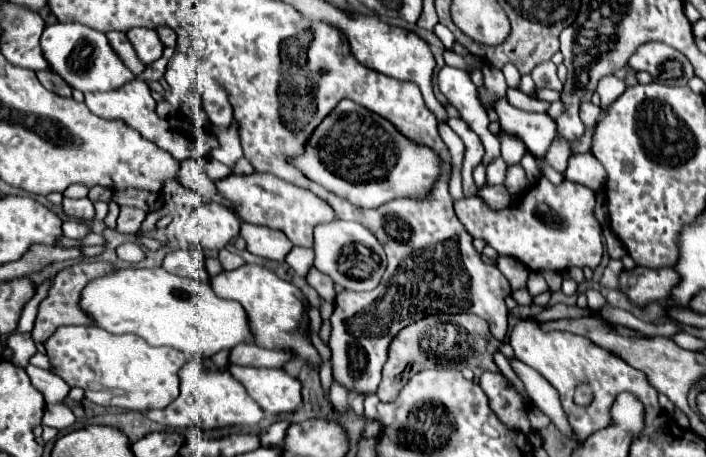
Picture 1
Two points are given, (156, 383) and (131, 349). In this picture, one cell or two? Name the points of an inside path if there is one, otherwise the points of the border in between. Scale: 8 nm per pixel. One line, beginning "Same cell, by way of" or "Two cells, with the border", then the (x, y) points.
Same cell, by way of (144, 365)

